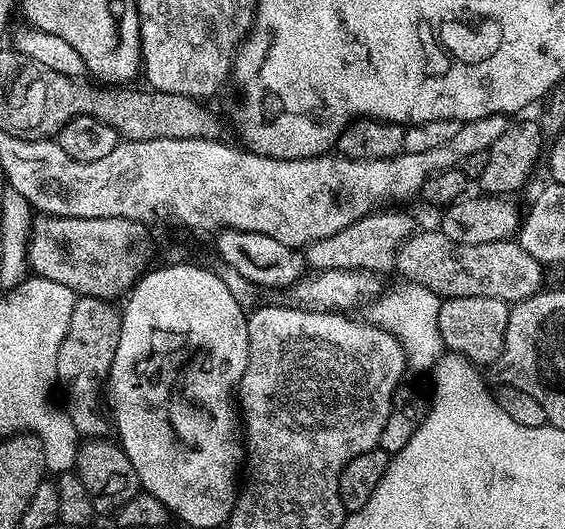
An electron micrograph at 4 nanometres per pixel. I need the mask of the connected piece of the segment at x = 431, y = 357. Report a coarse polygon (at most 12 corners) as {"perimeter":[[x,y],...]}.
{"perimeter":[[401,282],[364,305],[370,324],[403,346],[408,371],[443,355],[442,298]]}

